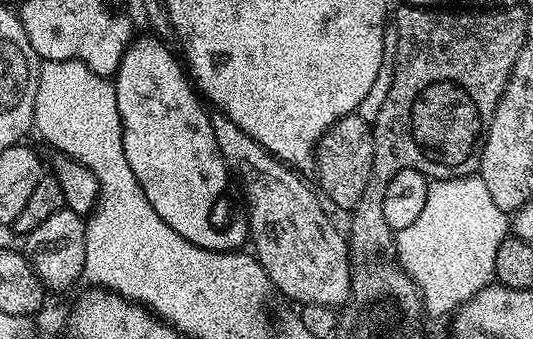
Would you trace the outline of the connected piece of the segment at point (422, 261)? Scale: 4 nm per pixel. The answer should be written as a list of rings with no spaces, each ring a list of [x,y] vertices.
[[[476,174],[464,178],[441,177],[441,182],[433,181],[428,187],[426,205],[414,224],[395,231],[394,257],[399,262],[423,299],[423,313],[429,318],[451,315],[469,302],[480,290],[494,282],[494,256],[498,256],[498,244],[510,234],[510,218],[490,197],[486,184]]]

